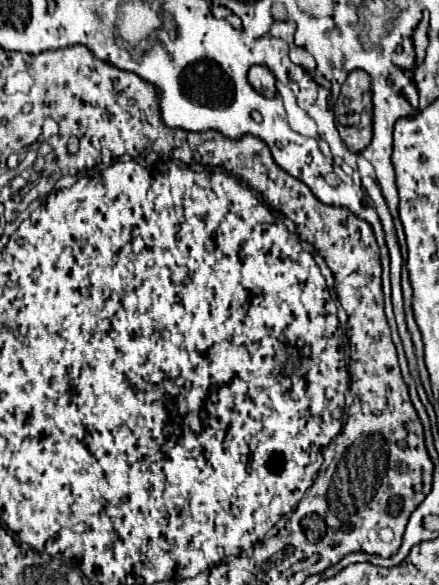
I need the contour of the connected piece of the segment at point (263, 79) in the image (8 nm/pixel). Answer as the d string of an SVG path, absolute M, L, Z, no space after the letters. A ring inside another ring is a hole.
M252 65L248 71L250 85L264 97L276 97L276 77L264 65Z

